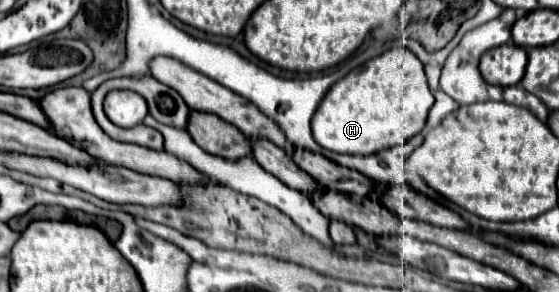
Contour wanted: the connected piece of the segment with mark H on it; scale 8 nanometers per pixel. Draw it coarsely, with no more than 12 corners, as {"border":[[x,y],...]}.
{"border":[[393,47],[327,91],[313,137],[371,155],[417,135],[433,101]]}

